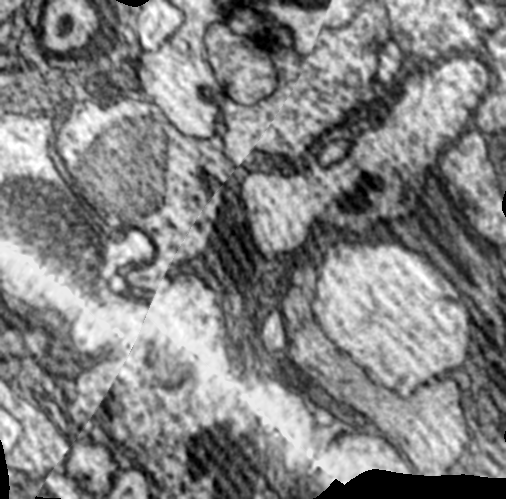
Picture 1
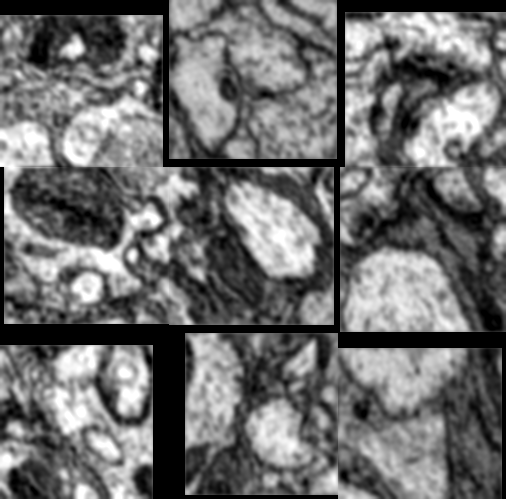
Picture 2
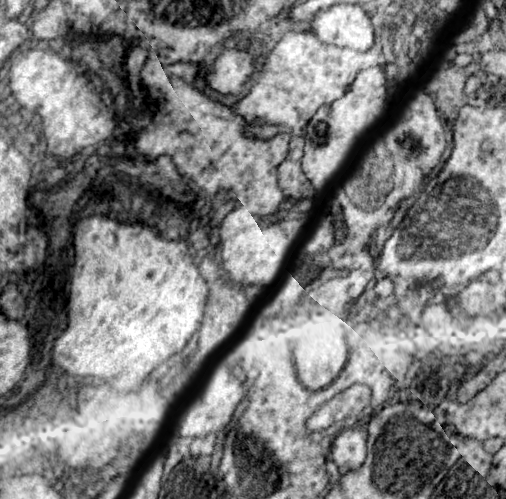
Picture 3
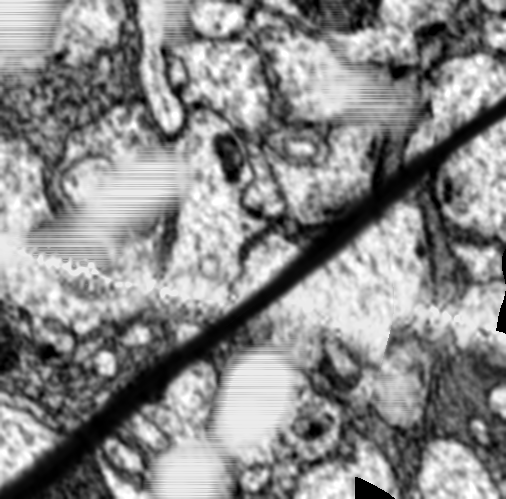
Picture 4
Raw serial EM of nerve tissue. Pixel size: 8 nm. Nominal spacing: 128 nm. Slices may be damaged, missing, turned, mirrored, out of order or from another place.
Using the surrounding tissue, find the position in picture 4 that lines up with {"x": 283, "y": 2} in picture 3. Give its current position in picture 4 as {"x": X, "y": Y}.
{"x": 259, "y": 1}

